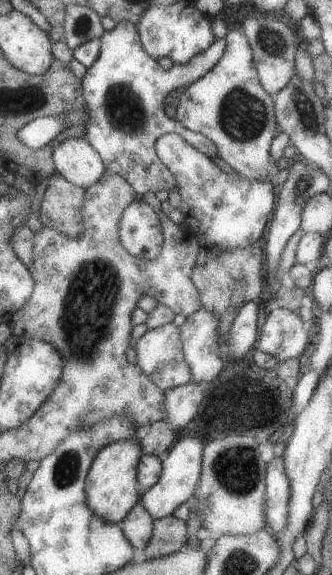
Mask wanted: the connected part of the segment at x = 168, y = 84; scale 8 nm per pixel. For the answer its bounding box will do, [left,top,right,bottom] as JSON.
[81,20,226,196]

